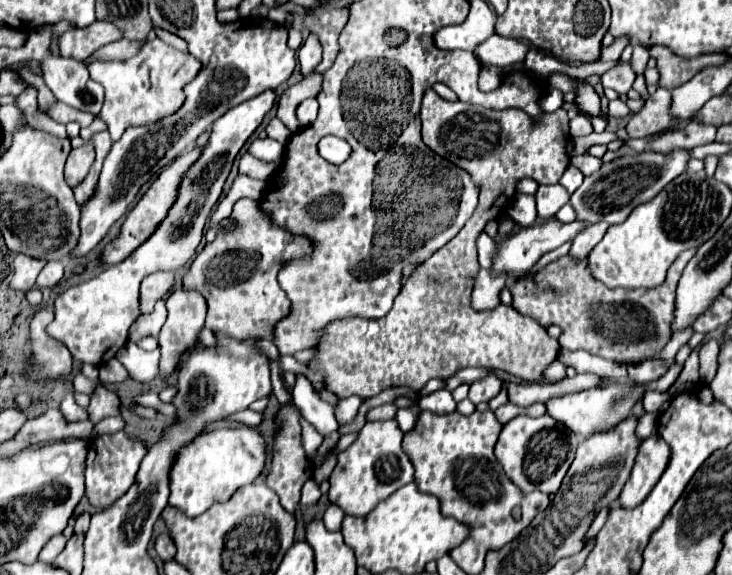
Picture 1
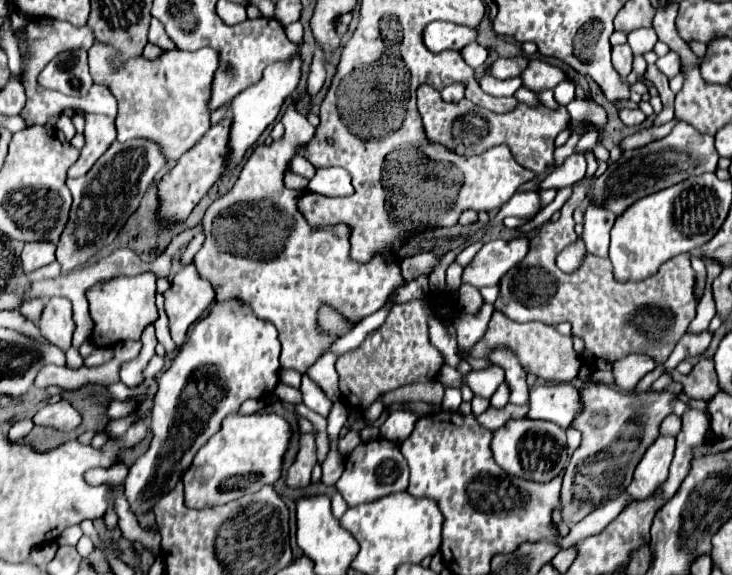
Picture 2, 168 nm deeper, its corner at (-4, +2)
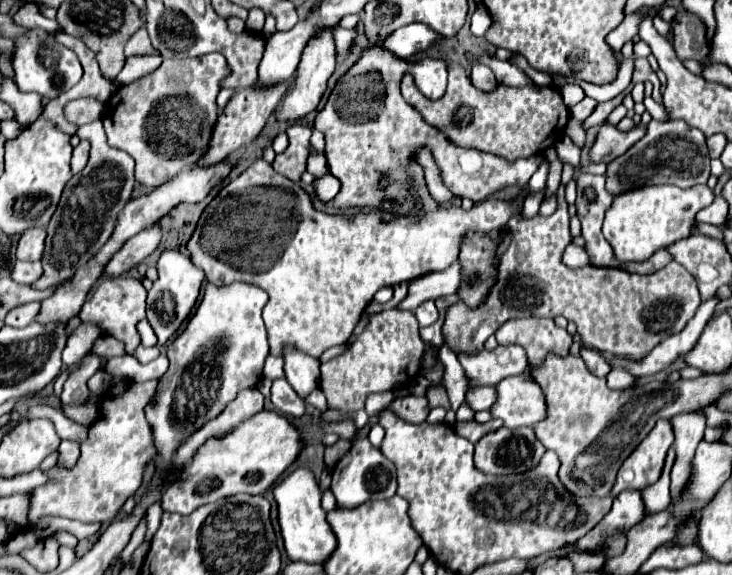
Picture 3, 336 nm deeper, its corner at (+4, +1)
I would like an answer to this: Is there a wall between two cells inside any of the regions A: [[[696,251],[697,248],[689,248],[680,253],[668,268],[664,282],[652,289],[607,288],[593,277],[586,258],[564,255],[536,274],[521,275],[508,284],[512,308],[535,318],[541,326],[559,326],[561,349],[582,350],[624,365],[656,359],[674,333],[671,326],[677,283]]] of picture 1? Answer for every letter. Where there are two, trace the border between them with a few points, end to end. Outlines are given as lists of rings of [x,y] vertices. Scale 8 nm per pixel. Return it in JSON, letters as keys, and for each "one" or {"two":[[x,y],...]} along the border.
{"A":"one"}

